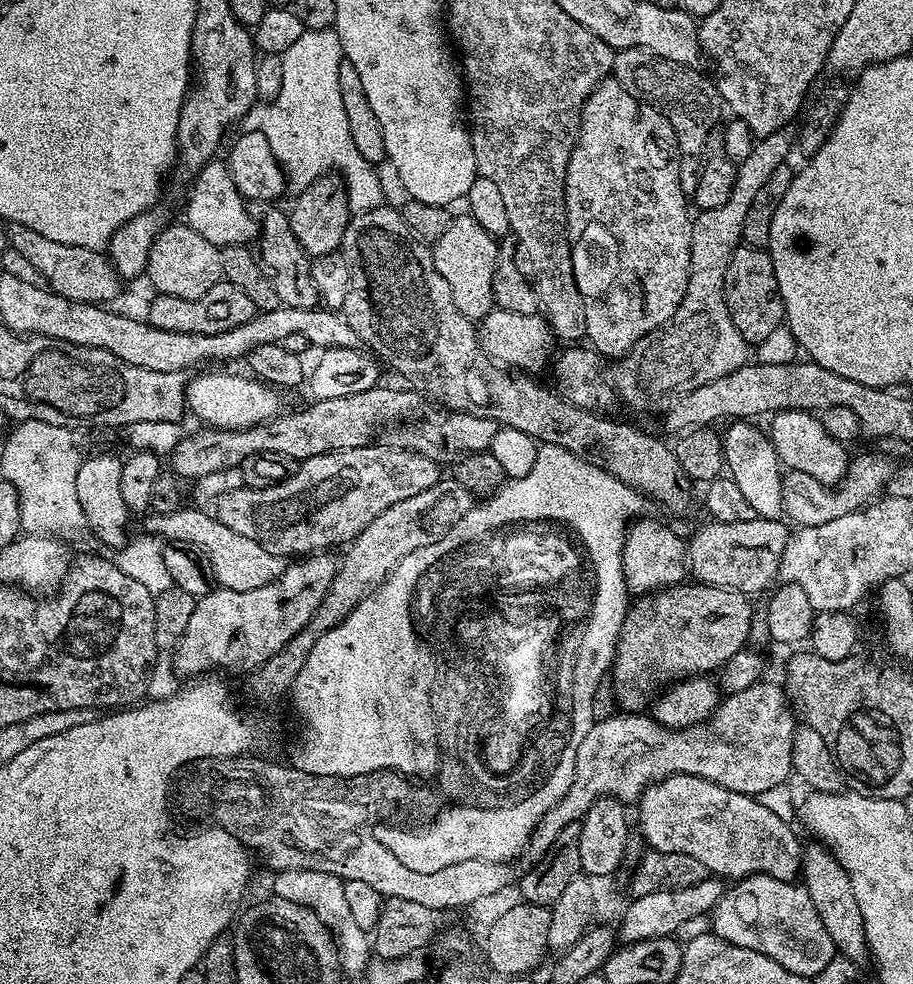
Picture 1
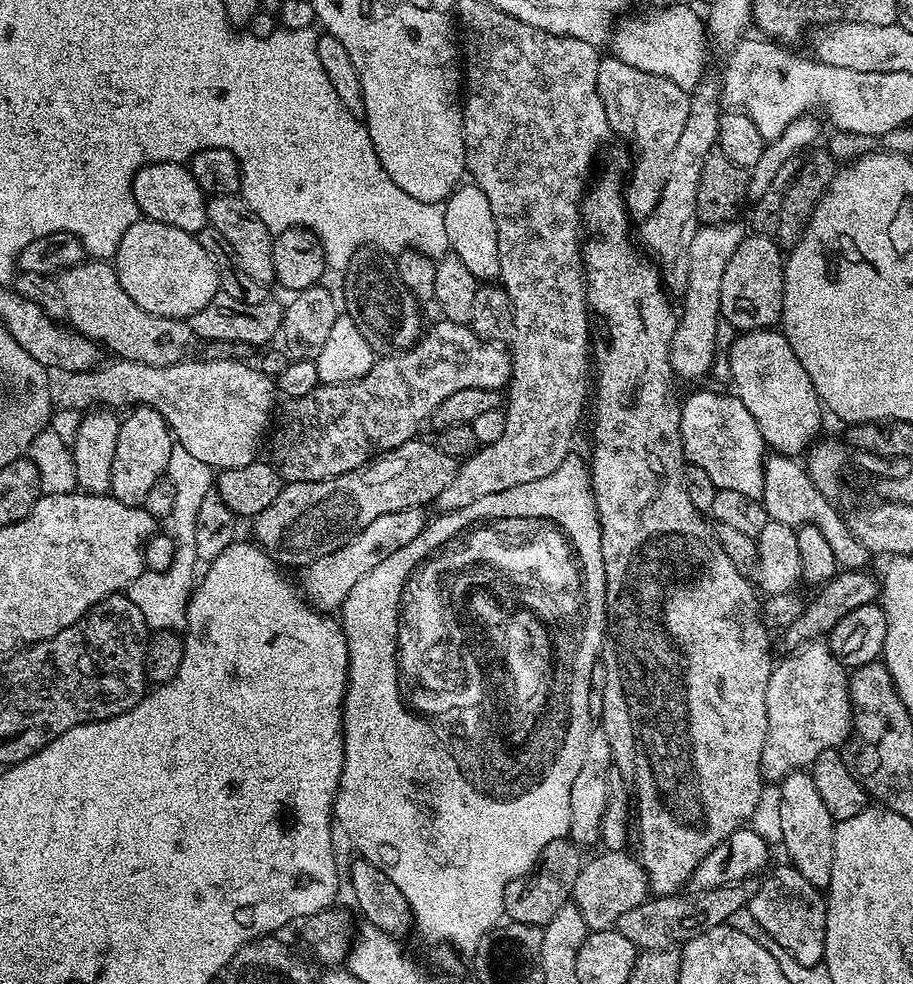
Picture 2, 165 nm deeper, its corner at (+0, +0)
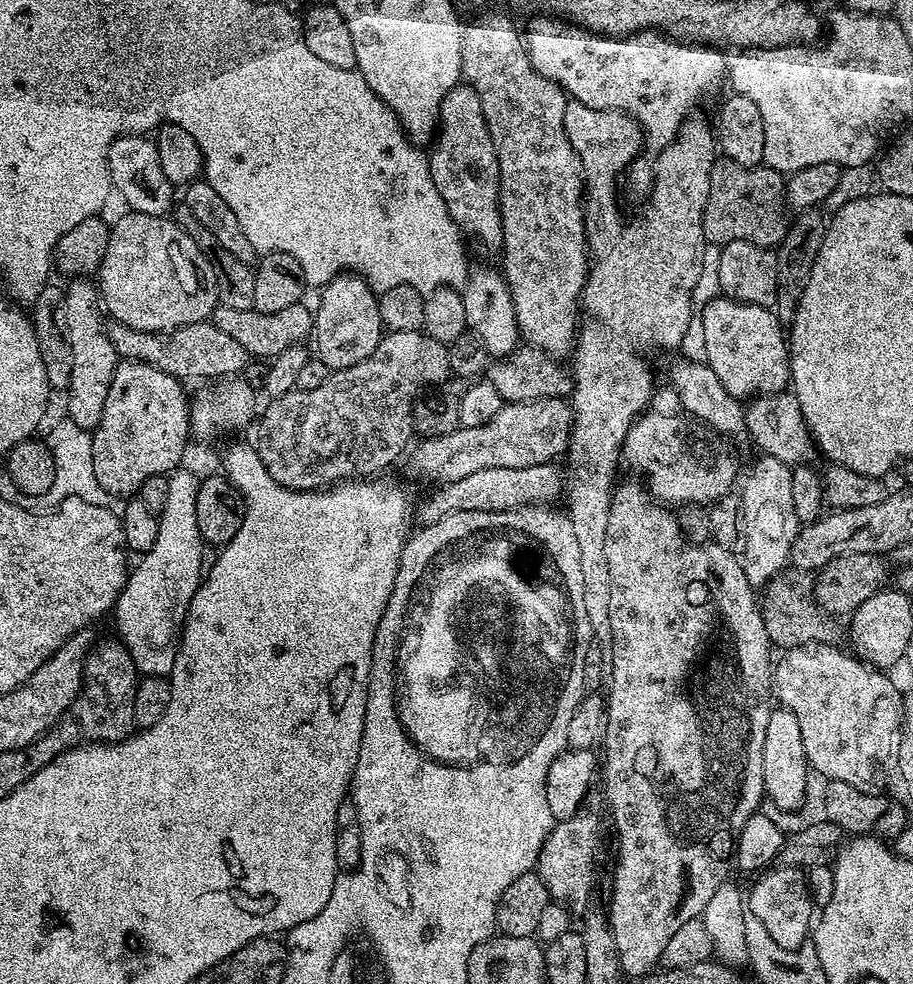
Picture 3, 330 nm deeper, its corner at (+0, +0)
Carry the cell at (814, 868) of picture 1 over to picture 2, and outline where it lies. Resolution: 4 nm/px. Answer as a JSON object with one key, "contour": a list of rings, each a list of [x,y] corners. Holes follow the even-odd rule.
{"contour":[[[804,770],[792,772],[783,780],[779,781],[780,788],[780,836],[784,839],[784,848],[788,851],[791,867],[798,870],[798,874],[802,874],[802,878],[806,878],[806,882],[810,882],[810,886],[824,890],[827,889],[830,878],[832,877],[832,867],[834,866],[834,846],[836,845],[836,824],[833,821],[830,810],[826,810],[826,802],[822,802],[822,794],[818,794],[818,786],[814,786],[814,778]]]}

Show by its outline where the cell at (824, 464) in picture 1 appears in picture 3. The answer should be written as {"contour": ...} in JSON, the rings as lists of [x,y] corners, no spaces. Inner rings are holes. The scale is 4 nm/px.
{"contour":[[[715,298],[699,313],[705,335],[705,361],[718,374],[718,382],[737,398],[755,397],[785,391],[792,366],[785,325],[771,308],[743,304],[737,300]]]}

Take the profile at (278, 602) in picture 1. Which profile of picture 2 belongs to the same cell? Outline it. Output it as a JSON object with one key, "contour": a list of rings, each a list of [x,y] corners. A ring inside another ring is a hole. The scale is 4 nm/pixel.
{"contour":[[[418,507],[394,510],[394,514],[382,514],[382,518],[374,518],[374,522],[370,522],[370,526],[366,526],[366,530],[354,534],[354,538],[350,542],[346,542],[341,548],[330,554],[322,554],[322,558],[307,565],[303,569],[302,592],[308,603],[313,608],[329,614],[343,608],[346,594],[350,594],[351,588],[360,579],[366,578],[366,574],[370,574],[370,570],[374,570],[374,566],[378,566],[378,562],[390,558],[390,554],[394,554],[394,550],[402,550],[402,546],[414,542],[414,538],[418,538],[418,534],[422,534],[426,523],[424,512],[423,507]]]}

